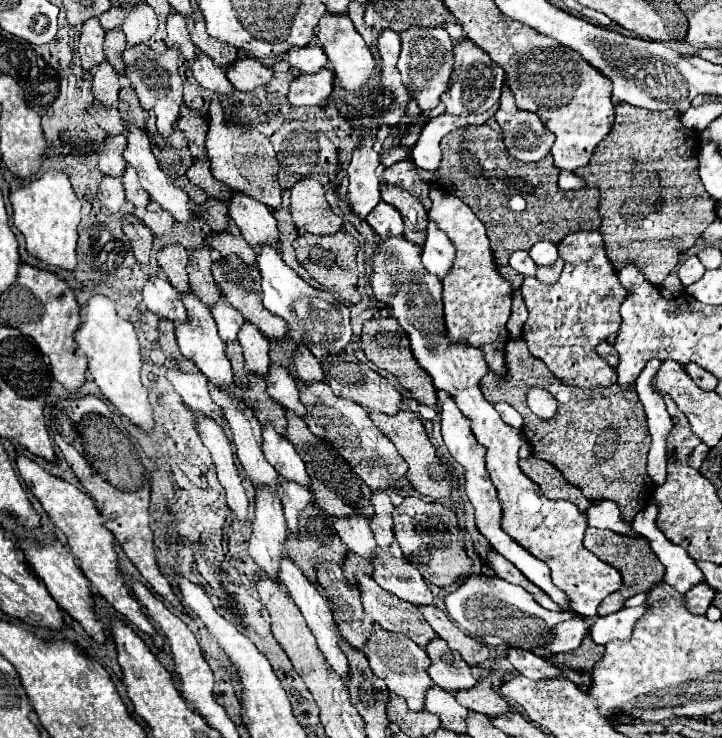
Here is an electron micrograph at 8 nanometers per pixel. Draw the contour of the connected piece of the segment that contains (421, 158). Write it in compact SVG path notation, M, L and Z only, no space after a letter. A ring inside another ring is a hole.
M440 102L429 112L428 116L434 119L422 129L422 133L420 133L420 137L418 137L416 145L414 145L414 151L412 151L414 163L418 167L422 167L422 169L428 169L428 171L436 171L436 167L438 167L440 159L442 159L440 139L446 133L450 133L452 129L458 127L482 124L482 121L486 121L488 117L495 114L496 107L492 107L492 109L488 109L488 111L480 115L469 113L465 116L453 116L444 112L445 105L443 102Z

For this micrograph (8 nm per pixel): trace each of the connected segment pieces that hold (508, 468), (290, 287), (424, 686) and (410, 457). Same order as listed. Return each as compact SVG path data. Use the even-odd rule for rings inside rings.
M390 237L388 241L378 241L376 243L376 253L372 257L374 273L370 277L374 297L392 309L392 317L398 319L398 323L404 327L404 331L410 337L410 347L412 347L414 359L418 361L418 365L422 369L426 369L430 373L430 377L434 379L434 387L436 389L446 389L446 393L450 393L456 399L460 411L466 417L472 419L472 431L474 431L476 439L486 447L486 469L490 473L492 483L498 489L498 497L500 497L500 503L502 503L502 511L504 511L502 529L516 543L520 543L526 551L530 551L534 557L538 557L540 561L544 561L550 567L552 583L558 589L562 589L564 593L568 593L572 611L576 611L582 617L596 617L596 609L602 603L602 599L620 589L622 575L618 573L618 569L606 565L604 561L600 561L594 553L590 553L582 545L584 531L588 527L586 525L586 513L582 513L580 509L576 509L576 505L572 505L568 501L544 499L538 485L532 483L532 479L526 477L524 471L518 467L518 449L526 441L526 437L522 435L520 429L514 429L514 427L506 425L500 419L498 411L482 397L478 383L488 371L488 365L484 361L484 353L480 349L474 349L466 341L450 341L448 339L448 335L446 335L448 331L446 331L446 325L444 325L444 309L442 309L442 283L438 281L438 277L430 275L424 269L422 261L420 261L420 251L422 249L418 245L412 245L404 237Z
M264 245L258 247L256 267L262 275L262 303L264 307L282 317L294 333L300 335L302 343L322 361L328 355L342 353L352 339L352 325L350 325L350 309L340 303L332 293L324 289L310 287L304 279L300 279L284 261L278 249Z
M376 625L376 631L370 635L370 639L368 639L368 643L364 645L362 651L364 651L364 655L368 657L372 671L374 671L380 679L386 681L386 685L388 685L388 689L390 689L392 693L404 697L406 703L408 703L408 707L410 707L412 711L424 709L424 693L426 693L434 683L430 681L430 677L428 677L428 673L426 673L426 669L428 669L428 665L430 665L432 661L430 661L428 653L426 653L422 647L418 647L412 639L408 639L408 637L404 637L404 635L400 635L400 633L388 633L388 631L384 631L384 629L380 629L380 627Z
M368 411L370 419L374 421L374 425L396 445L396 449L400 451L400 455L406 459L408 463L408 479L412 483L412 487L416 491L420 491L422 495L428 495L432 499L444 499L444 497L450 497L450 491L452 491L452 475L450 471L444 467L444 463L436 457L436 451L426 435L426 429L420 421L420 417L412 411L398 411L396 415L388 417L380 411Z

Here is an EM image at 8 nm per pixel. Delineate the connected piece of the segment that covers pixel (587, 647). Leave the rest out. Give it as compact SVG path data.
M590 635L584 637L582 645L578 649L574 649L572 653L562 653L562 655L554 655L554 661L574 669L574 671L592 671L592 667L596 665L596 661L602 657L604 653L604 647L596 645L592 641Z

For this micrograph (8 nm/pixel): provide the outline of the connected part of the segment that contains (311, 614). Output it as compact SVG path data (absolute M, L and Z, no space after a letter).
M284 559L284 561L282 561L280 581L282 581L282 585L290 591L290 597L292 597L292 601L298 605L298 609L302 611L302 617L306 619L308 627L312 627L312 633L314 633L314 637L316 637L316 641L318 641L318 647L320 647L320 651L324 653L326 661L328 661L328 663L332 665L332 669L340 675L340 679L344 681L344 685L348 685L348 683L350 683L350 665L348 665L348 659L344 657L344 651L338 647L338 645L340 645L340 639L342 639L342 633L340 633L340 627L336 625L336 621L334 621L334 617L332 617L332 609L330 609L328 601L316 591L316 587L304 577L304 573L302 573L302 571L294 565L294 561L290 561L290 559Z

